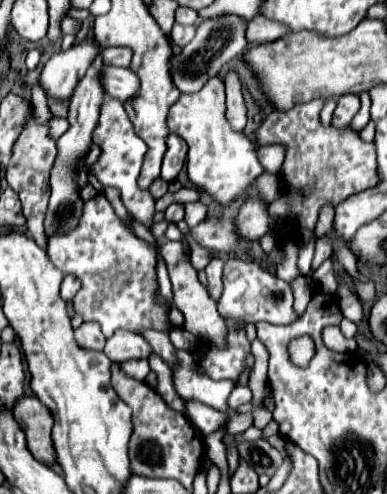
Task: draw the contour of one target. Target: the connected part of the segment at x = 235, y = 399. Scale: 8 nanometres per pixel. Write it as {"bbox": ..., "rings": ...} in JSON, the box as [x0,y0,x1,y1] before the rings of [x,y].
{"bbox":[229,385,251,409],"rings":[[[237,385],[237,387],[233,389],[231,397],[229,397],[229,405],[231,405],[233,409],[237,409],[239,405],[249,403],[249,401],[251,401],[251,389],[249,389],[249,387],[241,387],[241,385]]]}

